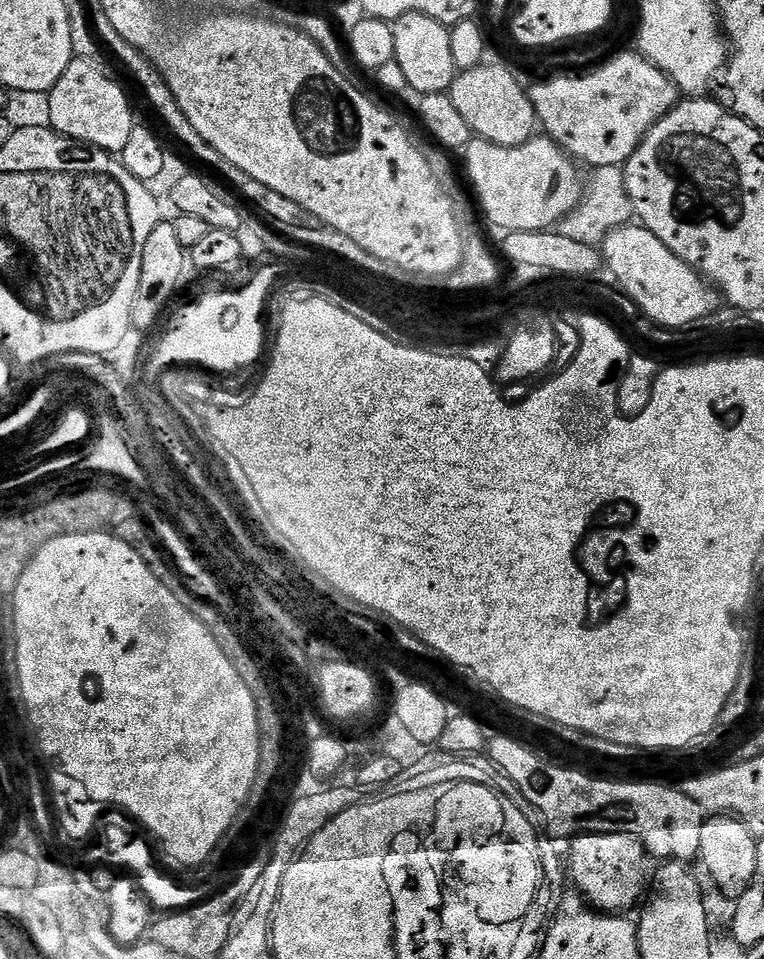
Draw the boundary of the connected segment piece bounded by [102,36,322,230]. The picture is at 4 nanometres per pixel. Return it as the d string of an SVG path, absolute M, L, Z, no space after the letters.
M122 36L120 40L103 40L102 42L110 52L114 52L126 64L175 138L182 142L190 150L192 155L220 172L244 197L252 202L258 211L265 212L281 229L286 226L294 226L298 230L316 230L322 226L320 220L314 218L314 214L310 214L302 206L298 206L298 202L294 202L290 198L282 198L282 194L270 190L270 186L262 186L262 182L255 181L250 175L239 170L238 166L234 166L232 162L222 157L222 154L218 153L218 150L210 146L198 134L198 130L195 130L194 126L191 126L190 120L186 118L181 107L178 106L177 99L174 98L174 94L165 82L164 76L159 72L159 68L156 67L155 63L145 53L134 47L132 43L126 42Z

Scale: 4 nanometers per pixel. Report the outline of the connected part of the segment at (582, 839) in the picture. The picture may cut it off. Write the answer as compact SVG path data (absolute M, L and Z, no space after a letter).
M585 832L583 836L571 837L572 844L566 848L566 868L570 880L577 884L579 895L588 901L595 911L605 914L628 914L628 911L645 899L644 860L646 849L643 839L634 834L615 832L598 834Z

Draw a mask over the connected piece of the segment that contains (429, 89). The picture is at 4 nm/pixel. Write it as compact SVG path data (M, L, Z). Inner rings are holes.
M407 12L392 24L396 64L402 66L409 89L416 94L448 92L458 75L454 50L450 50L449 25L430 18L424 12Z

